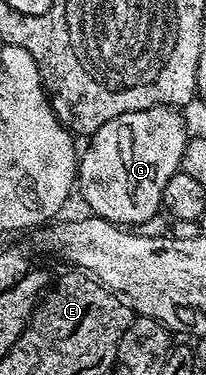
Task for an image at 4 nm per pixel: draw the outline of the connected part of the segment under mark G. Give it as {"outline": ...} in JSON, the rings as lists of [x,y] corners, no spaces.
{"outline":[[[153,107],[152,109],[140,109],[139,111],[129,111],[120,117],[116,117],[112,121],[108,121],[103,127],[94,135],[89,136],[86,147],[86,152],[81,152],[78,161],[78,178],[76,180],[77,190],[82,190],[82,199],[91,207],[93,214],[99,219],[107,219],[110,223],[117,223],[127,229],[133,228],[134,223],[146,223],[154,214],[159,214],[162,206],[162,190],[164,185],[168,185],[168,177],[172,177],[177,173],[182,165],[182,154],[186,148],[186,140],[188,132],[186,132],[186,123],[181,119],[179,112],[172,107]]]}

